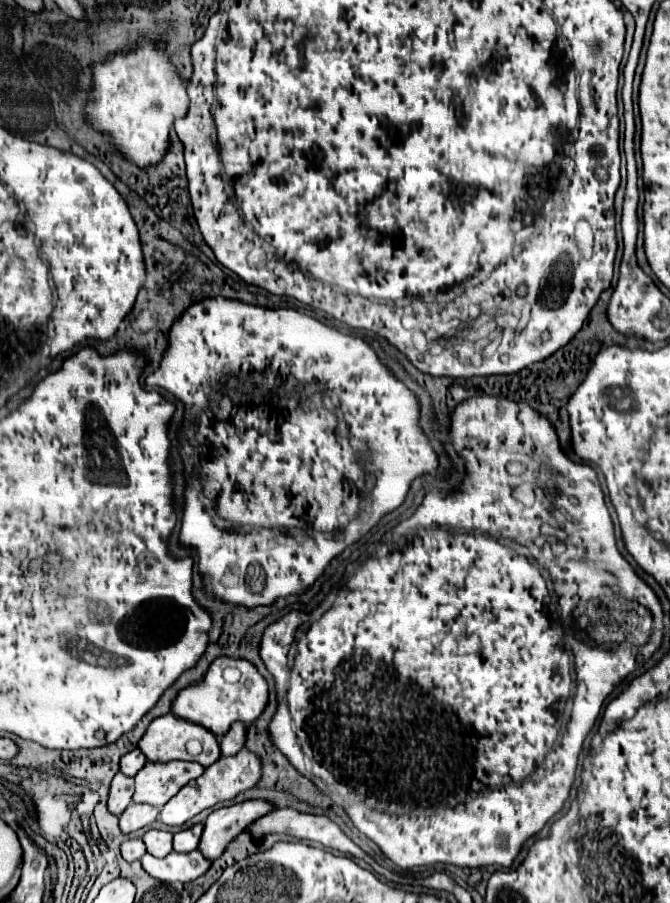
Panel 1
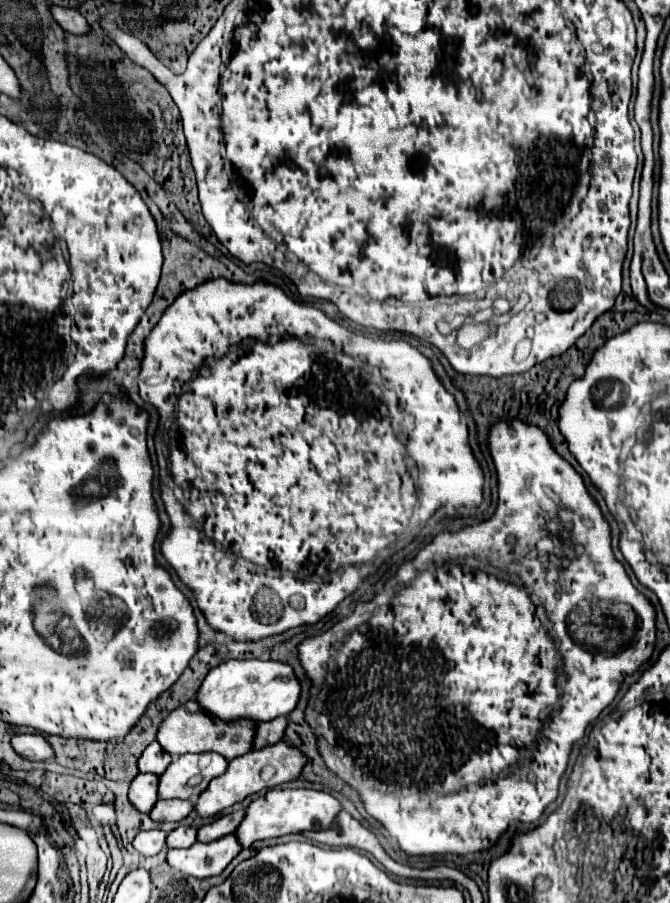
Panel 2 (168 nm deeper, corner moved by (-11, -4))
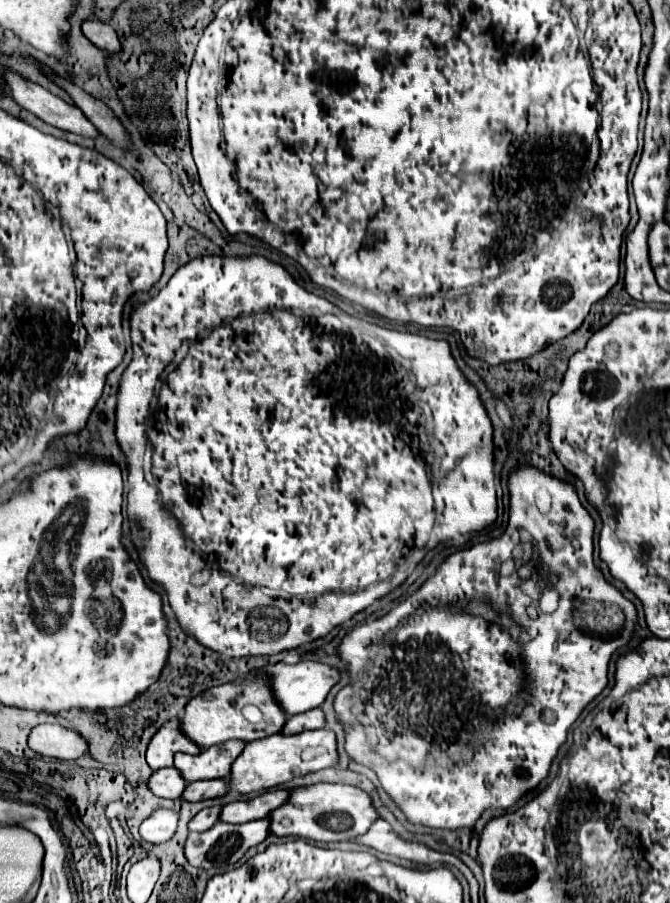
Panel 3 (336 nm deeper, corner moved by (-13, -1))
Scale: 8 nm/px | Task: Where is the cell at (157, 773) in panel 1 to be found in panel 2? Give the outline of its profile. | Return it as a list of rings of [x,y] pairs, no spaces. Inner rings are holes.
[[[217,752],[175,758],[159,780],[159,798],[195,800],[207,784],[227,770],[227,760]]]

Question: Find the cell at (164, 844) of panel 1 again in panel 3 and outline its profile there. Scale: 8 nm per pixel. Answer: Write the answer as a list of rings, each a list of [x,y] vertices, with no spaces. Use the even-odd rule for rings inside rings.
[[[211,807],[211,809],[203,809],[203,811],[199,811],[199,813],[189,821],[187,829],[189,829],[189,831],[199,831],[199,833],[201,833],[201,831],[213,827],[213,825],[217,823],[219,811],[221,811],[221,807]]]

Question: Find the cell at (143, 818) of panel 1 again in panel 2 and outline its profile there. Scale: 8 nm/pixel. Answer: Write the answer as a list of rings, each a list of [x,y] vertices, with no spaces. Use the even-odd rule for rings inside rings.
[[[159,800],[149,814],[159,822],[179,822],[191,812],[195,812],[195,802],[191,800]]]

